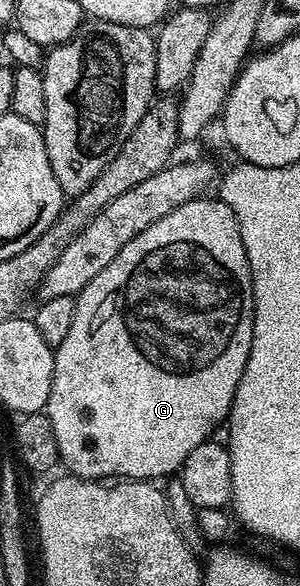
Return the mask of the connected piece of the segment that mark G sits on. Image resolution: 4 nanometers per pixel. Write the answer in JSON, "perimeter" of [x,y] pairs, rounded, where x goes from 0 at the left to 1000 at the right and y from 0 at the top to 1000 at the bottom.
{"perimeter":[[[660,338],[570,358],[530,379],[490,386],[477,399],[437,406],[370,449],[343,454],[273,498],[250,510],[250,544],[237,548],[237,565],[223,577],[177,604],[177,650],[157,691],[157,708],[170,720],[170,734],[183,734],[183,754],[197,754],[197,785],[220,792],[227,804],[283,819],[360,821],[367,816],[420,819],[490,819],[500,823],[563,816],[600,800],[603,790],[677,753],[700,749],[723,729],[747,725],[763,715],[763,701],[783,679],[783,666],[797,666],[797,645],[810,645],[810,631],[823,625],[823,611],[837,597],[843,575],[843,476],[823,447],[823,427],[810,420],[810,406],[797,399],[797,386],[783,379],[783,365],[730,338],[683,341]]]}

